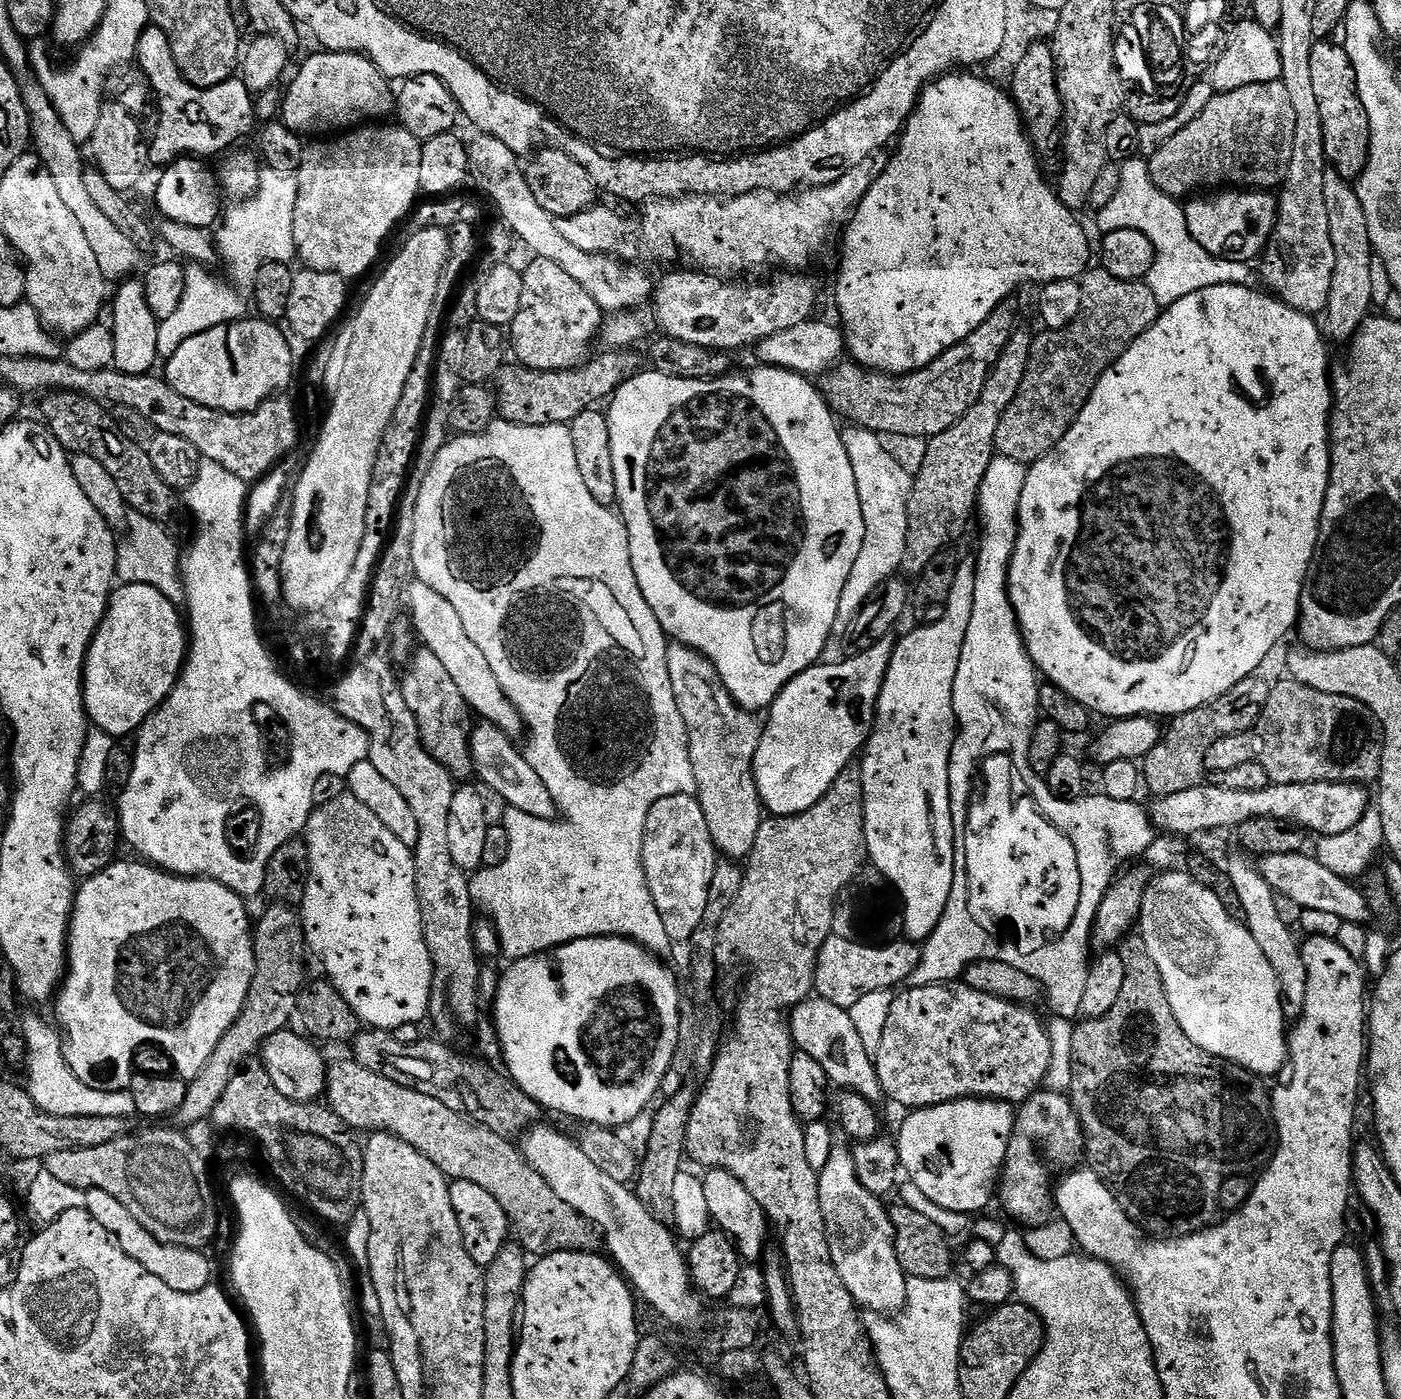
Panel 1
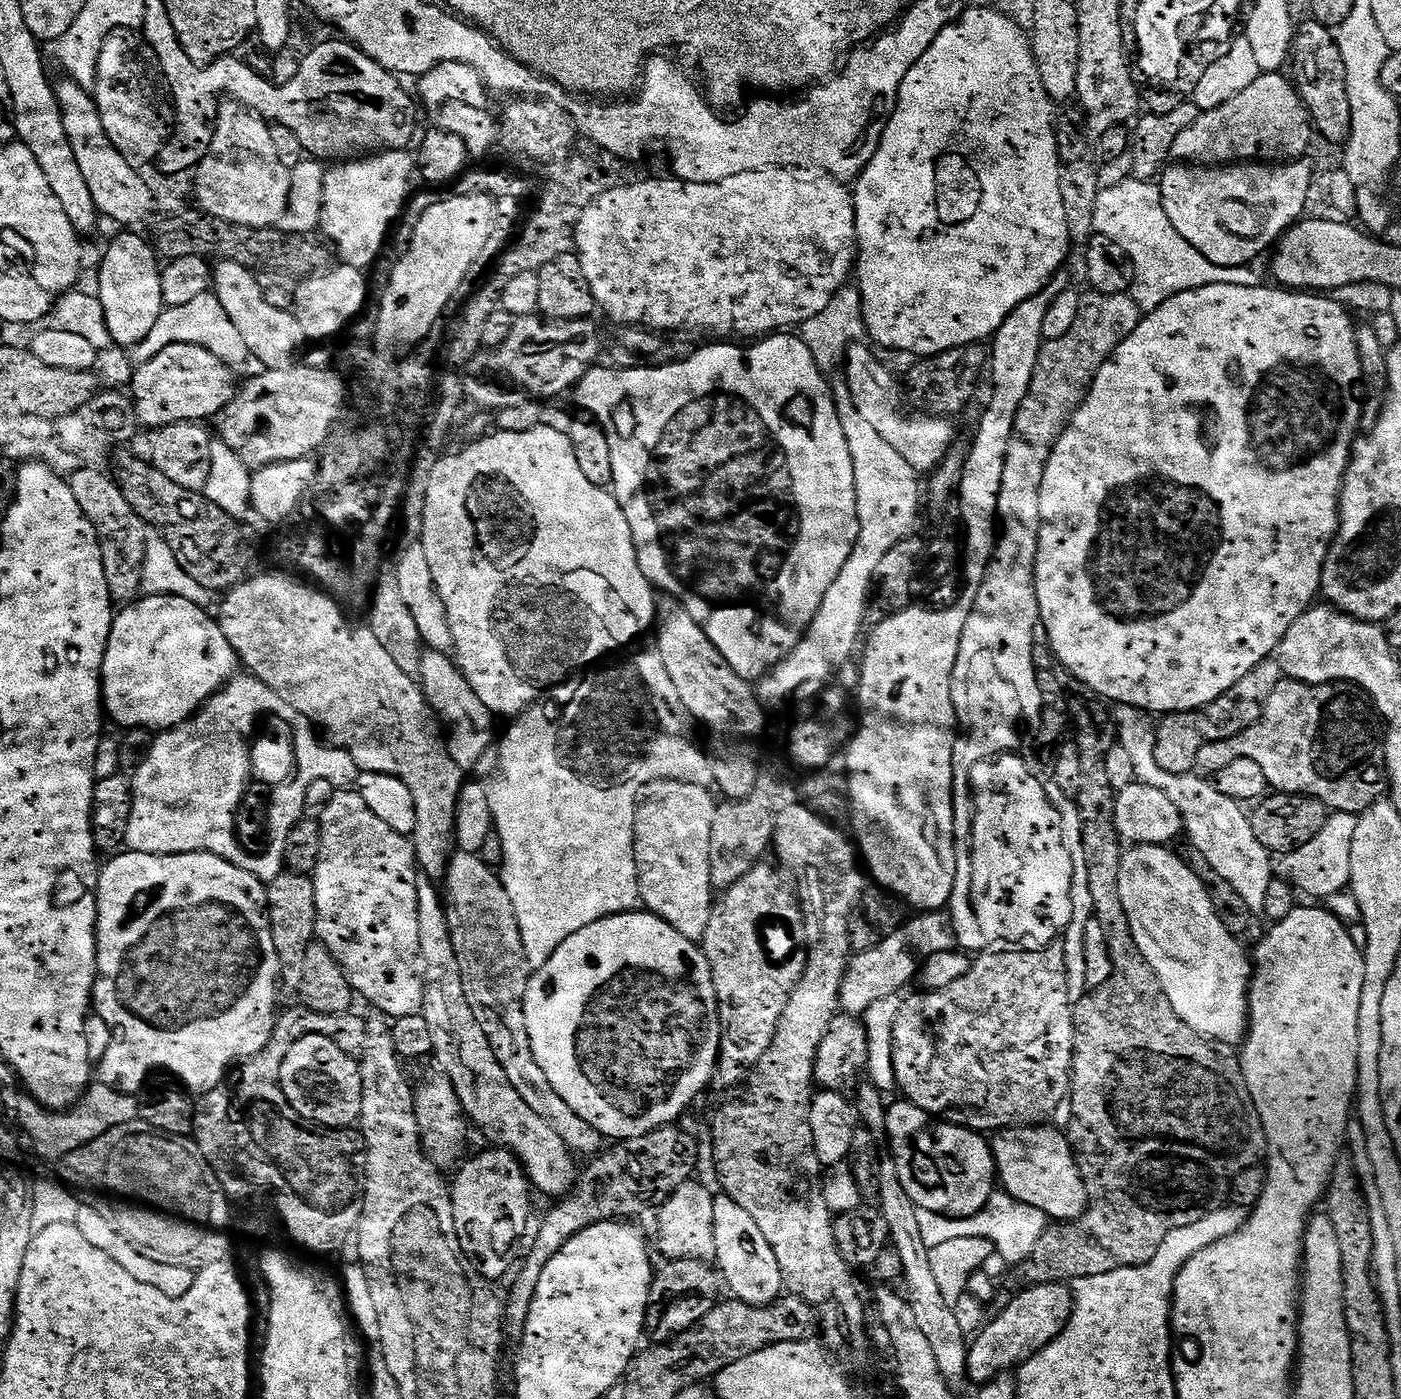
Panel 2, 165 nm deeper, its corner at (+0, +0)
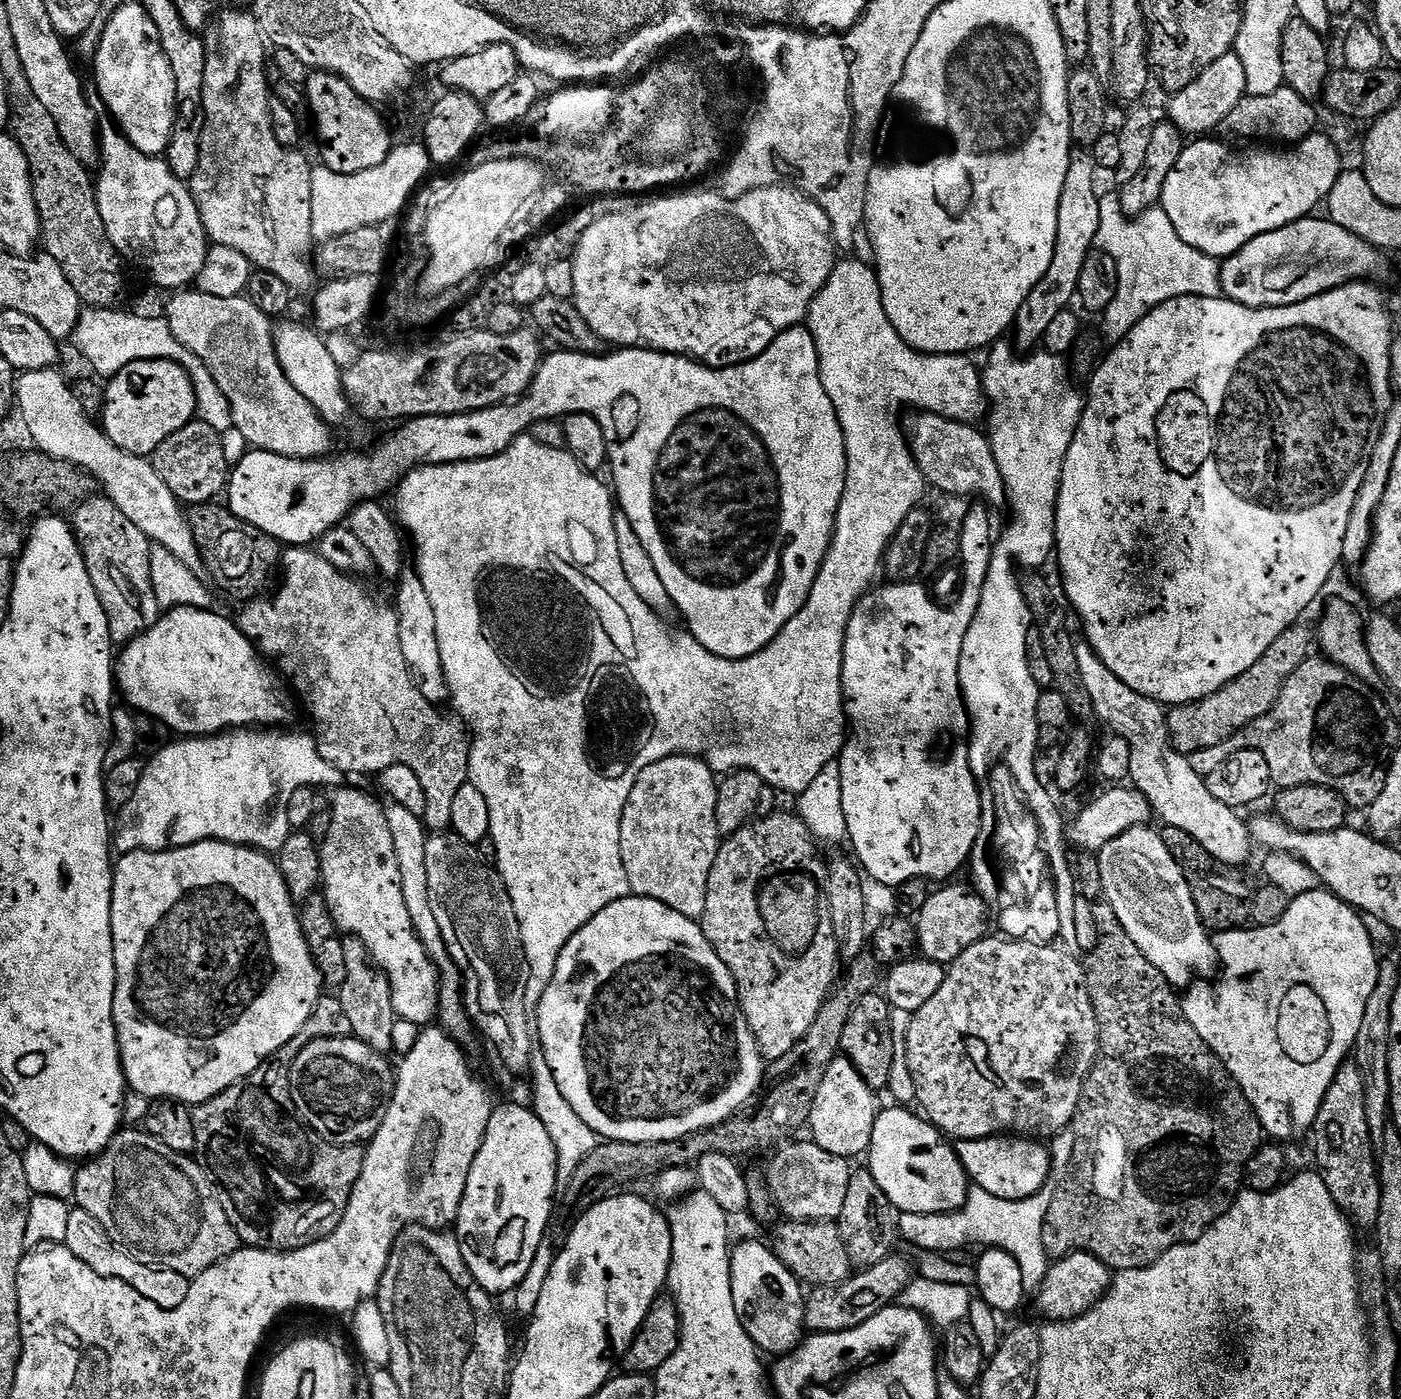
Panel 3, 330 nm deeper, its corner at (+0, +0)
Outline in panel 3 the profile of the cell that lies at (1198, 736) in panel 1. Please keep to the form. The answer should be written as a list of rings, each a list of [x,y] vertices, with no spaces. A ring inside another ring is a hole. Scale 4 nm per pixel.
[[[1297,622],[1287,628],[1246,674],[1238,674],[1234,682],[1222,686],[1214,694],[1196,700],[1192,704],[1175,705],[1167,713],[1168,737],[1176,752],[1186,757],[1193,756],[1198,750],[1206,750],[1206,746],[1218,746],[1218,742],[1226,742],[1234,734],[1238,734],[1250,722],[1262,718],[1278,702],[1290,674],[1302,666],[1314,652],[1314,632]]]

